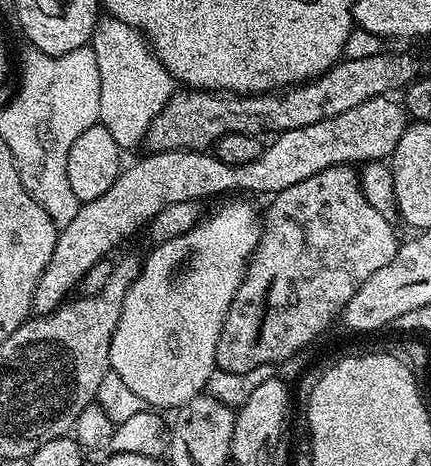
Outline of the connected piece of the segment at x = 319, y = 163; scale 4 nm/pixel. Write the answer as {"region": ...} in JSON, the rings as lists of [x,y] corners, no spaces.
{"region":[[[381,95],[375,99],[364,101],[356,105],[356,109],[348,109],[348,113],[340,113],[331,119],[316,121],[307,127],[300,129],[288,129],[277,132],[275,143],[267,142],[262,148],[260,157],[256,161],[248,161],[248,165],[224,165],[209,150],[204,151],[159,151],[148,153],[144,159],[138,159],[130,168],[123,170],[115,183],[100,197],[90,200],[79,206],[76,217],[58,232],[56,249],[40,277],[40,281],[34,284],[32,307],[35,312],[49,313],[58,310],[67,302],[66,294],[73,287],[81,284],[82,278],[92,269],[92,265],[103,262],[106,255],[113,247],[118,247],[129,235],[134,235],[138,230],[145,228],[160,209],[164,209],[173,203],[197,199],[207,201],[213,195],[226,195],[229,191],[251,191],[254,195],[266,195],[273,197],[284,189],[292,189],[292,185],[300,185],[308,177],[320,173],[329,167],[341,167],[343,165],[365,165],[386,161],[393,156],[396,145],[400,145],[400,137],[404,137],[408,126],[406,108],[394,97]]]}

